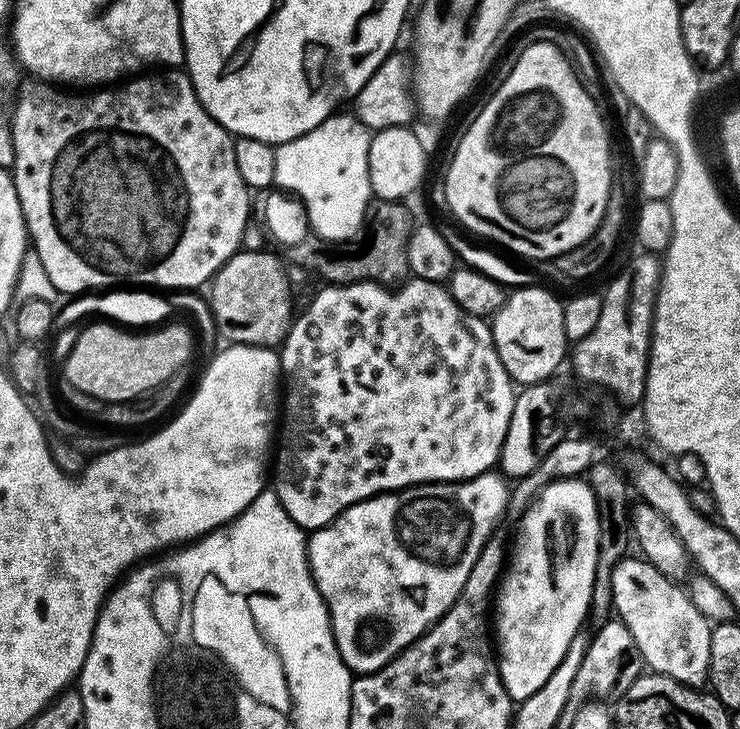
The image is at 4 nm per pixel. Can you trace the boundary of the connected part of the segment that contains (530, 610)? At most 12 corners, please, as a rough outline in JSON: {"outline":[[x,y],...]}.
{"outline":[[587,479],[523,509],[494,596],[518,704],[590,616],[599,550]]}

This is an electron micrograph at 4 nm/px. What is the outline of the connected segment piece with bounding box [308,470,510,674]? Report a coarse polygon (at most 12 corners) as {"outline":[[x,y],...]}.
{"outline":[[499,471],[352,504],[308,536],[338,654],[377,672],[458,598]]}

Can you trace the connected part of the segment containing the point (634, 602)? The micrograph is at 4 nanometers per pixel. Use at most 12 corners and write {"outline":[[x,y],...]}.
{"outline":[[640,556],[612,572],[613,611],[655,675],[708,684],[708,617]]}

